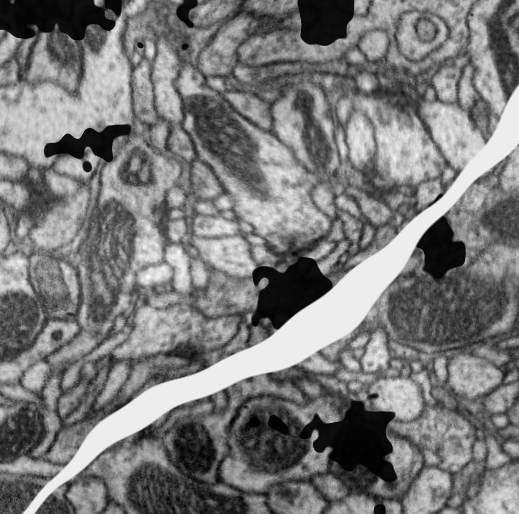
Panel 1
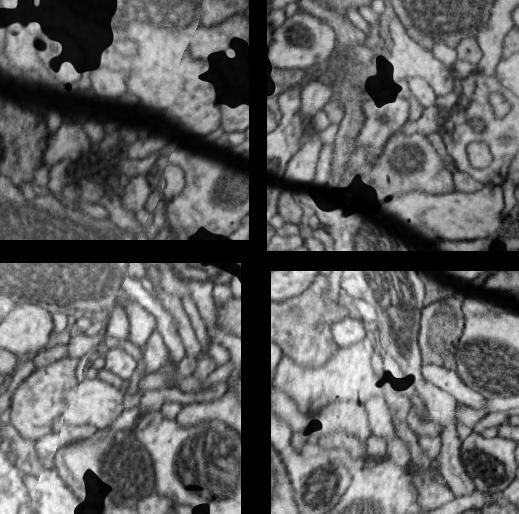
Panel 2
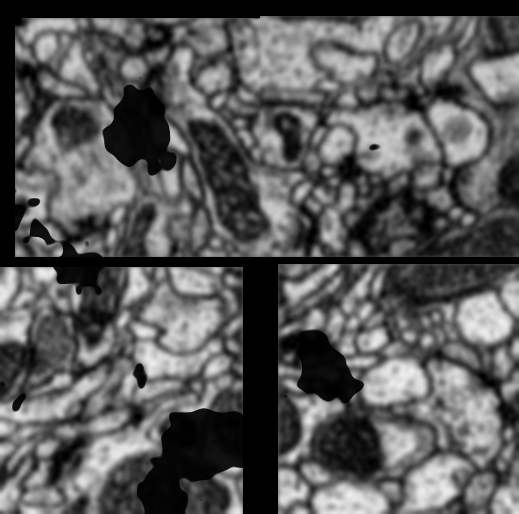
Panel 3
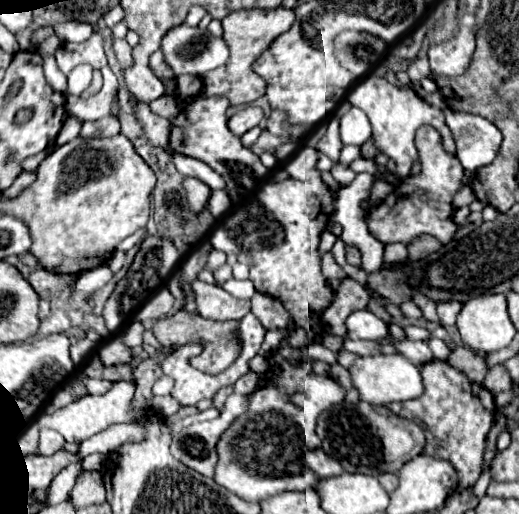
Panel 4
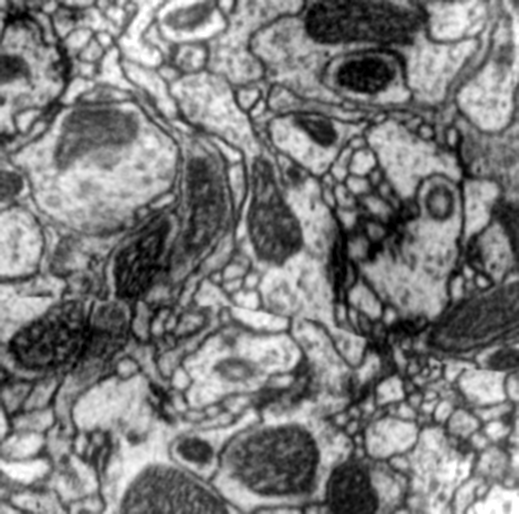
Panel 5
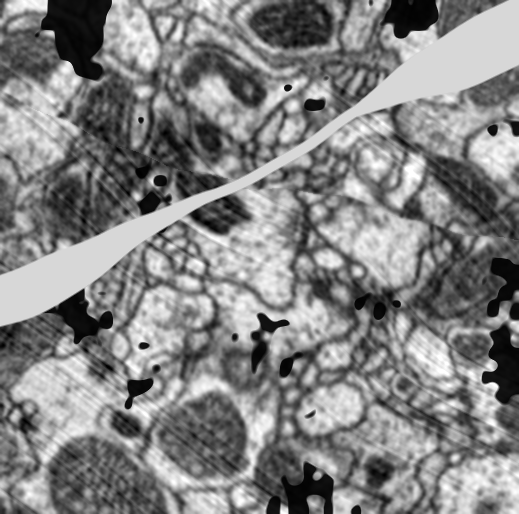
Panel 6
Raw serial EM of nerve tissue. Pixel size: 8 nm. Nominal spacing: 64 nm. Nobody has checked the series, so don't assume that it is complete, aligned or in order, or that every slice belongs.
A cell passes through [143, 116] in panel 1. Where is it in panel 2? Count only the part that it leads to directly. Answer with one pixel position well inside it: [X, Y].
[324, 162]

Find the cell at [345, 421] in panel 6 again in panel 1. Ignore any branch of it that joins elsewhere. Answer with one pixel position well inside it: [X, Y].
[399, 399]

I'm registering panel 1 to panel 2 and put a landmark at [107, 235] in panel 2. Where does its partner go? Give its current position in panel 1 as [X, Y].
[404, 298]

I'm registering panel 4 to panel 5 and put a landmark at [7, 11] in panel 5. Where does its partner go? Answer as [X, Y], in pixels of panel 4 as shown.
[9, 48]

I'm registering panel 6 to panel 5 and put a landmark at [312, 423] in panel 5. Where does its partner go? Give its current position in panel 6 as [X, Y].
[238, 389]

